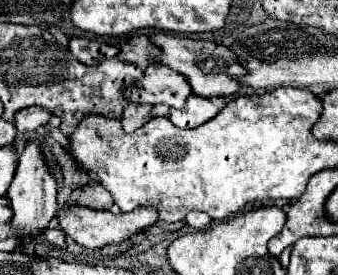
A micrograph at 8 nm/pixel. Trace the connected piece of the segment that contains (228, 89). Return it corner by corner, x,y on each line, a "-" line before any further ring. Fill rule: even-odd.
150,35
152,43
156,43
162,49
162,55
158,61
162,61
164,65
170,65
172,69
176,69
178,73
186,75
190,81
190,87
196,95
200,97
232,97
238,93
240,87
240,77
244,77
244,73
248,73
248,69
244,65
240,65
240,61
234,57
234,53
230,49
226,49
224,45
212,43
212,41
194,41
194,39
186,39
186,37
170,37
170,35

